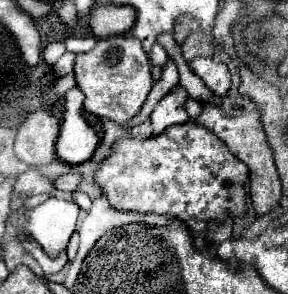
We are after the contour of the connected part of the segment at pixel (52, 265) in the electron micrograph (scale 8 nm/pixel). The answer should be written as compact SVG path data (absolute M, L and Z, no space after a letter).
M30 239L30 241L24 241L22 243L24 247L26 247L26 251L40 263L40 267L44 269L44 275L52 275L52 273L58 273L64 265L66 265L66 253L62 253L60 257L56 257L56 259L52 259L52 257L48 257L42 249L40 249L40 245L36 245L36 241L34 239Z

